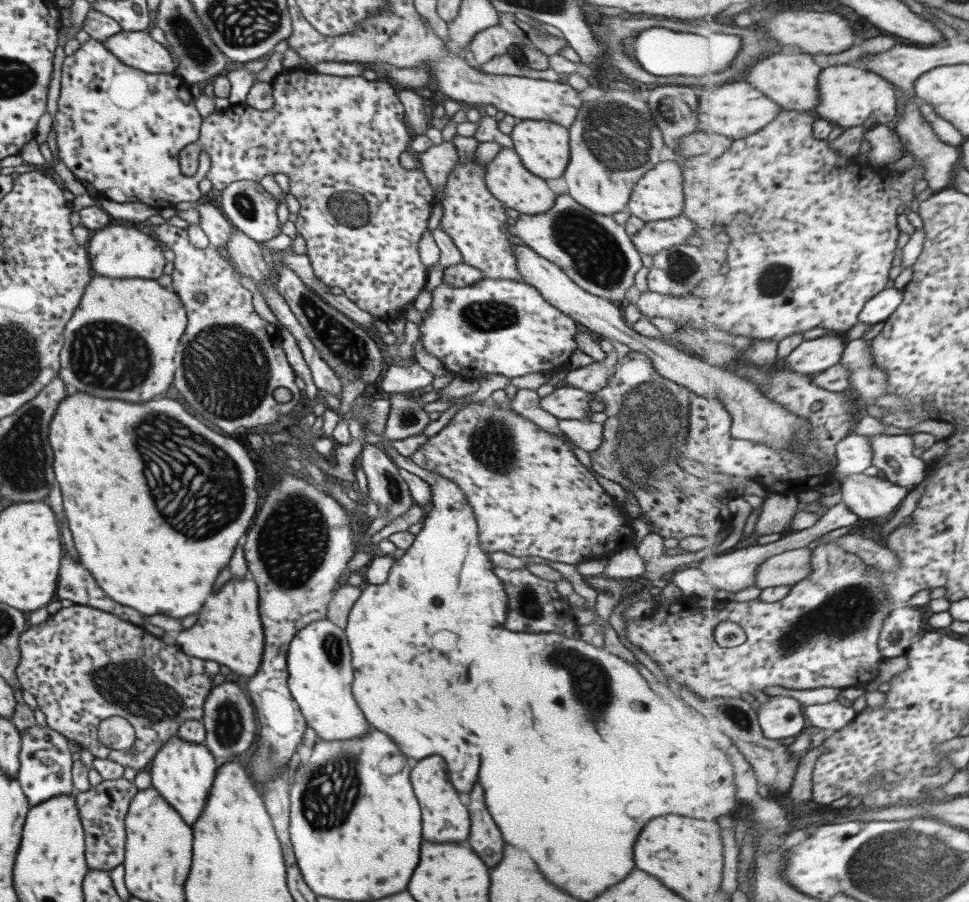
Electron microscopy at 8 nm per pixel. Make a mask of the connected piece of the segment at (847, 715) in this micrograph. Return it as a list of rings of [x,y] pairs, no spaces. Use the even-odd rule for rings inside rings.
[[[837,700],[827,704],[804,707],[804,714],[812,726],[822,729],[825,733],[845,728],[859,712],[852,707],[843,706]]]

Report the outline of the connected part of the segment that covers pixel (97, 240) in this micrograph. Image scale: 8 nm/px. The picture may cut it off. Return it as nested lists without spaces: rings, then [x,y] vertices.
[[[105,226],[98,229],[85,243],[89,266],[94,276],[155,280],[161,276],[163,265],[166,263],[161,253],[163,248],[157,240],[134,226]]]

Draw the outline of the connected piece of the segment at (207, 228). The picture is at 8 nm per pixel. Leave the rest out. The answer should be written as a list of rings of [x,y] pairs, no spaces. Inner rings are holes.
[[[198,201],[193,205],[194,209],[199,214],[199,223],[197,226],[203,230],[208,238],[208,244],[211,248],[224,248],[233,226],[230,222],[221,215],[219,209],[213,207],[210,202]]]

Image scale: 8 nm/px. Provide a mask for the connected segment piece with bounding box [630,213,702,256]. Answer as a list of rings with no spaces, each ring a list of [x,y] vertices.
[[[681,213],[670,219],[644,222],[643,228],[630,238],[637,252],[653,256],[666,248],[695,241],[701,235],[695,223]]]

